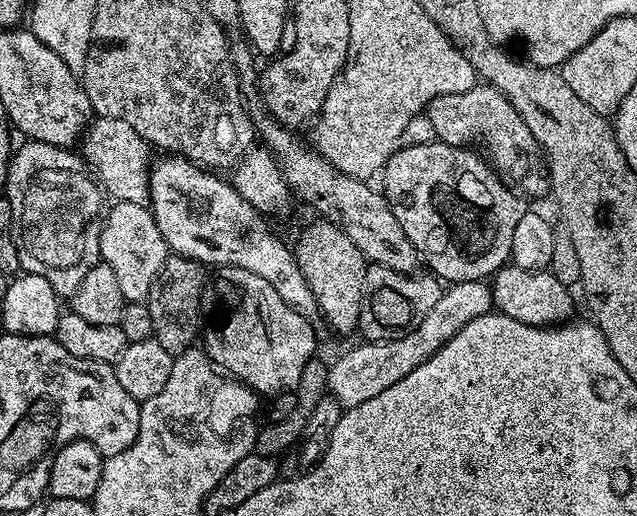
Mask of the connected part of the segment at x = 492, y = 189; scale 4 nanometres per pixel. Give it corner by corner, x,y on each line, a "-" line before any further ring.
442,142
400,146
381,173
381,191
387,197
397,222
401,222
401,230
405,230
409,242
413,242
425,264
431,267
428,269
440,281
451,284
486,281
494,277
511,259
513,230
517,230
517,222
521,222
525,211
524,201
504,184
478,151
471,151
475,150

